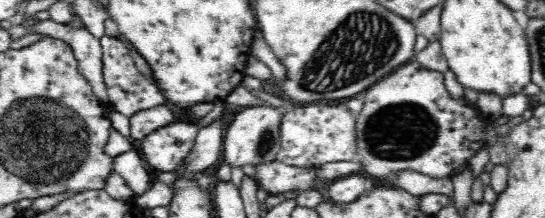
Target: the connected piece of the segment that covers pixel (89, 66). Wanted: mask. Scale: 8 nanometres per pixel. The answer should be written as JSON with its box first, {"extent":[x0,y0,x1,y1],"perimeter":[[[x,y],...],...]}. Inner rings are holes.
{"extent":[28,19,108,102],"perimeter":[[[50,19],[41,21],[34,30],[28,29],[28,32],[31,31],[41,32],[67,44],[78,62],[79,72],[89,81],[97,98],[108,102],[107,86],[101,68],[100,39],[93,36],[85,25],[60,24]]]}

